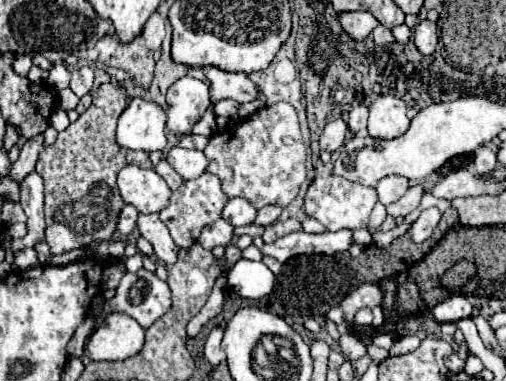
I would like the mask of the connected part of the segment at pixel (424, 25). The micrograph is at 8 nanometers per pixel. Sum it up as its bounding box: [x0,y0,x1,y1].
[414,21,438,55]

